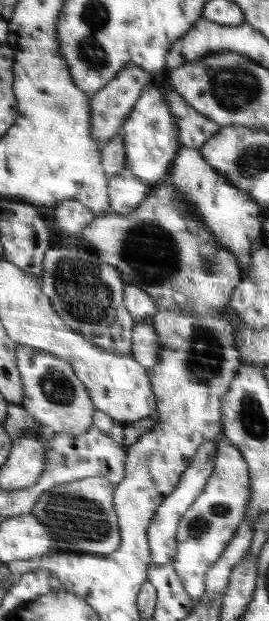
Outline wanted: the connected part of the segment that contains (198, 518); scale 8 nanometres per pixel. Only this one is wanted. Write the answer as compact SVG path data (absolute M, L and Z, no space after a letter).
M225 437L215 445L216 467L206 485L206 495L202 495L202 499L198 499L194 507L189 507L186 519L181 519L182 531L177 531L177 547L182 547L182 551L177 551L178 559L171 563L194 604L205 594L206 573L237 535L237 529L243 523L242 519L250 503L250 474L244 457Z

